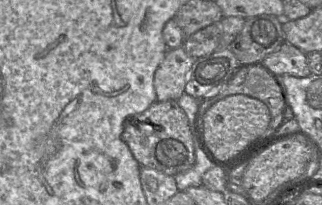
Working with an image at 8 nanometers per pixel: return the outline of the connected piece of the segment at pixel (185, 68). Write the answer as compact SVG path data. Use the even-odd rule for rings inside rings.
M182 46L167 50L154 74L156 101L178 100L185 93L194 61Z

